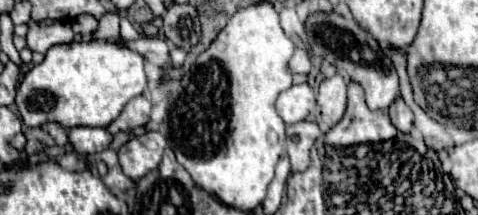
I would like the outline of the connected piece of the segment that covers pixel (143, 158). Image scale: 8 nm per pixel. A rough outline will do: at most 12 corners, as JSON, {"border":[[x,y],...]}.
{"border":[[156,131],[118,151],[124,175],[136,183],[160,165],[166,139]]}

